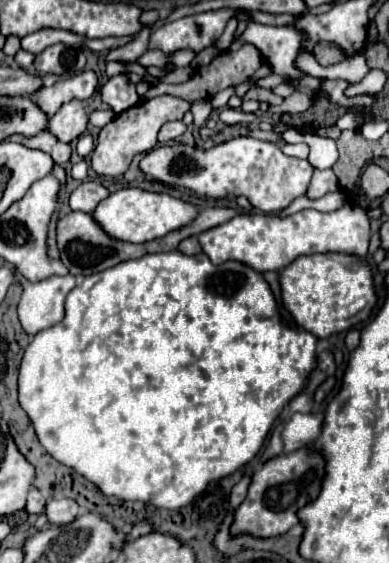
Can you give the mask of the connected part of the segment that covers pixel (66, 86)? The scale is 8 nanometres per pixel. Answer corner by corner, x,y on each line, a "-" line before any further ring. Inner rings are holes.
82,71
80,75
74,75
72,79
62,79
52,85
40,87
34,93
32,101
34,105
38,105
38,109
46,113
46,117
52,117
60,109
60,105
72,99
80,99
80,101
90,99
92,93
96,91
96,85
98,85
98,79
94,71

